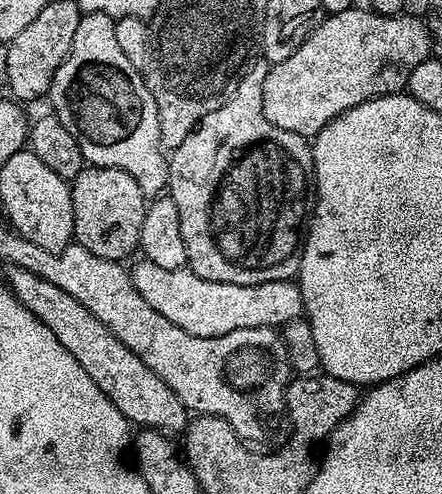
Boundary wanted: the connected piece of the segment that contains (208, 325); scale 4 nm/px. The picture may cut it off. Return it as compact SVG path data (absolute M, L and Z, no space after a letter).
M144 259L138 262L131 269L135 291L139 291L144 301L155 307L163 319L171 319L175 327L183 327L187 335L218 337L240 329L283 327L291 321L302 320L305 311L301 288L293 279L258 285L215 283L195 275L188 267L167 271L167 267L159 267Z

